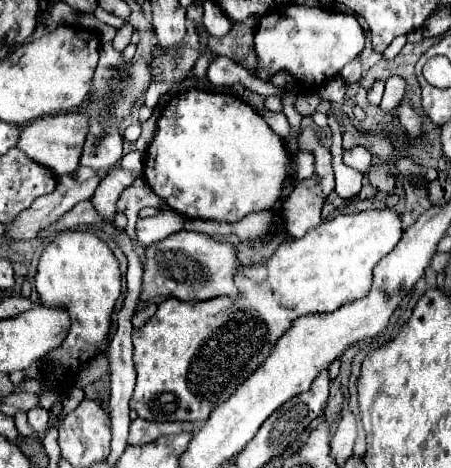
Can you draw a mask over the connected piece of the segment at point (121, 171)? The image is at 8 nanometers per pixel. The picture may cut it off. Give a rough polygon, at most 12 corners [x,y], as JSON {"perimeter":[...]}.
{"perimeter":[[113,168],[97,186],[91,202],[115,224],[121,192],[139,176]]}

